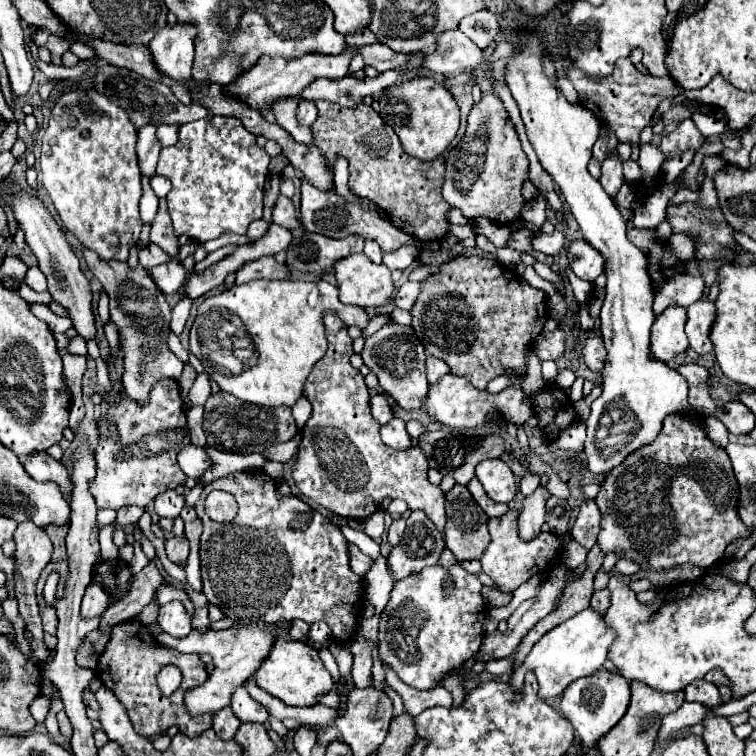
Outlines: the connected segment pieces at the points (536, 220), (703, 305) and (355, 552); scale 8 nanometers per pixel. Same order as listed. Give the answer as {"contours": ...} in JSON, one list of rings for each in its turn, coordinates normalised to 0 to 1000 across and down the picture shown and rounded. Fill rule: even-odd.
{"contours":[[[[714,259],[714,265],[709,262],[709,267],[693,272],[693,278],[690,278],[690,288],[693,288],[696,294],[704,294],[704,296],[709,296],[712,302],[717,302],[720,294],[722,294],[722,283],[720,283],[720,278],[722,278],[722,265],[720,265],[720,259]]],[[[923,397],[921,402],[910,405],[907,442],[913,450],[913,460],[923,468],[942,466],[939,437],[944,429],[944,418],[947,418],[947,407],[942,397]]],[[[463,720],[463,751],[471,757],[471,759],[476,759],[476,762],[481,762],[489,751],[492,751],[492,738],[489,735],[484,735],[474,722],[468,722],[468,720]]]]}

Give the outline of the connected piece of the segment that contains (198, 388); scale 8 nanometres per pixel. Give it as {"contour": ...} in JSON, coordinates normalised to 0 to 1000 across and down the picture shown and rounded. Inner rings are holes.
{"contour":[[[275,497],[272,500],[259,500],[249,526],[254,532],[254,537],[270,537],[272,534],[272,526],[278,524],[278,505],[275,505]]]}

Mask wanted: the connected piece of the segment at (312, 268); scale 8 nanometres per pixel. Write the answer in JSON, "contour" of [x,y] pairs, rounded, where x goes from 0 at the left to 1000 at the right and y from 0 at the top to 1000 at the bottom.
{"contour":[[[397,304],[389,310],[384,325],[378,328],[378,352],[394,360],[429,360],[439,354],[447,344],[479,333],[479,328],[481,328],[481,315],[476,312],[442,317],[426,310]]]}

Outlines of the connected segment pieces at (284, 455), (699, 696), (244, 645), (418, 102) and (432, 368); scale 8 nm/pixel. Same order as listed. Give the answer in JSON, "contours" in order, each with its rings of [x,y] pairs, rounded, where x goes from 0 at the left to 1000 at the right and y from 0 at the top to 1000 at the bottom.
{"contours":[[[[397,571],[386,582],[381,582],[376,587],[365,587],[365,590],[349,595],[349,603],[354,608],[365,608],[365,611],[384,611],[392,603],[394,593],[397,593]]],[[[918,899],[915,905],[910,905],[910,910],[905,910],[905,918],[907,918],[910,929],[918,926],[918,929],[926,929],[939,937],[952,931],[952,918],[950,918],[947,905],[934,902],[934,899]]],[[[310,825],[307,831],[291,833],[291,836],[283,836],[283,833],[265,836],[257,831],[246,844],[228,844],[220,836],[212,836],[206,841],[206,847],[209,847],[209,852],[217,852],[230,860],[259,860],[262,865],[278,865],[286,876],[286,884],[278,892],[278,897],[267,907],[251,910],[243,918],[243,931],[246,931],[246,939],[251,942],[251,947],[286,944],[288,939],[302,934],[307,915],[336,892],[336,886],[354,868],[357,857],[362,852],[362,841],[357,839],[357,833],[352,833],[347,828],[320,828],[320,825]]],[[[550,103],[516,114],[513,119],[508,119],[500,135],[503,153],[508,153],[511,164],[519,164],[532,188],[532,196],[558,214],[582,209],[608,169],[608,143],[603,132],[587,114],[574,108],[571,103]]],[[[566,471],[566,476],[563,476],[563,495],[566,495],[566,505],[569,508],[577,508],[577,503],[590,497],[593,492],[595,492],[595,487],[593,487],[590,479],[585,479],[582,474]]]]}

